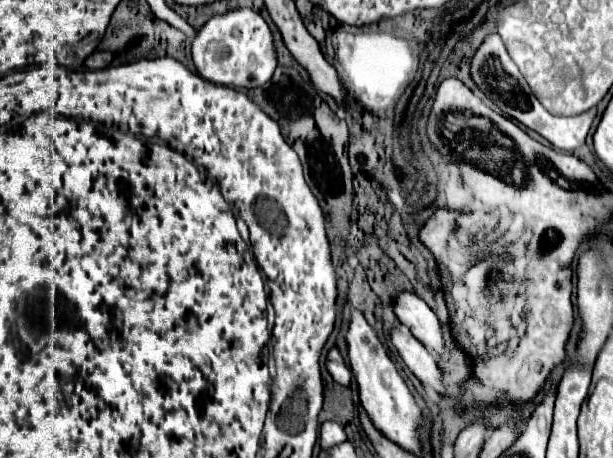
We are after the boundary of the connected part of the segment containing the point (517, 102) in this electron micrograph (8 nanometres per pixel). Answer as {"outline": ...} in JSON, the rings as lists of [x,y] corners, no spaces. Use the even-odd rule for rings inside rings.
{"outline":[[[491,34],[489,38],[485,38],[485,42],[479,46],[479,50],[473,56],[473,64],[471,64],[471,76],[475,80],[475,84],[511,118],[519,120],[523,126],[539,132],[545,140],[549,140],[555,148],[559,150],[575,150],[579,146],[585,144],[587,132],[591,128],[591,122],[595,118],[595,108],[577,114],[577,116],[555,116],[551,112],[547,112],[543,108],[543,104],[533,96],[527,80],[521,76],[517,64],[513,64],[503,40],[499,38],[499,34]]]}

